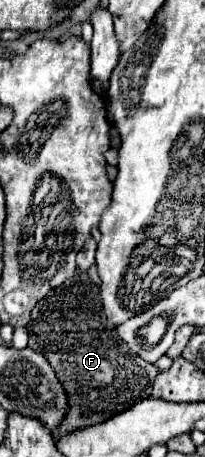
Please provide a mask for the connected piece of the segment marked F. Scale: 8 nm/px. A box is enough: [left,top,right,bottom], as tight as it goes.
[26,274,160,430]

